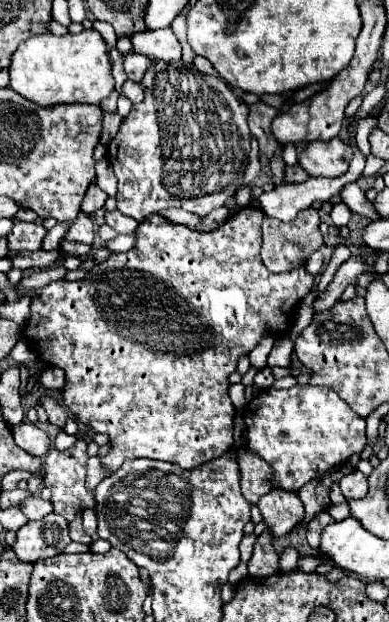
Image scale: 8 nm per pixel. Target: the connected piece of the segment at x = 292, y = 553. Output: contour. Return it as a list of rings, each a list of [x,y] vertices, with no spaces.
[[[287,546],[281,552],[281,568],[283,570],[293,570],[297,568],[297,560],[299,560],[299,550],[295,546]]]

